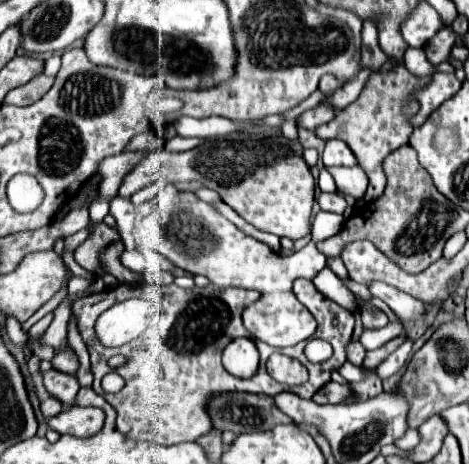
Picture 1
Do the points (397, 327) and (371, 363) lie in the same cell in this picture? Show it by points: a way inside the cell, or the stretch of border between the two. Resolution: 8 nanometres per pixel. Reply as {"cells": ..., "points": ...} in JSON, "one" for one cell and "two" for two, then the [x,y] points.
{"cells":"two","points":[[367,352],[374,349],[379,349],[380,347],[383,347],[386,343],[389,343],[392,339],[405,335]]}

